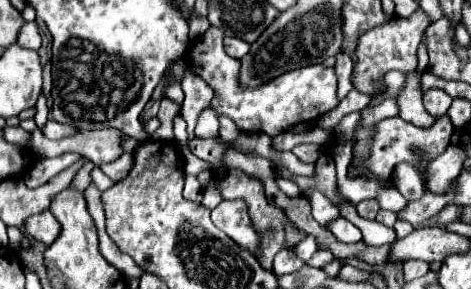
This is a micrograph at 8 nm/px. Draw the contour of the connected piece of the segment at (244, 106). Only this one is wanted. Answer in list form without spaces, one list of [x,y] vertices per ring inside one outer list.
[[[209,27],[207,33],[197,39],[197,43],[187,51],[185,55],[191,69],[201,75],[215,91],[217,97],[211,101],[213,109],[217,113],[223,113],[235,121],[239,131],[251,133],[251,129],[257,129],[259,133],[267,133],[269,137],[275,137],[283,133],[291,125],[317,121],[327,111],[335,109],[339,105],[337,97],[337,77],[333,67],[325,65],[309,65],[297,71],[289,71],[273,81],[269,81],[265,87],[257,89],[241,89],[237,75],[239,75],[241,62],[229,57],[223,51],[223,31],[217,27]]]

